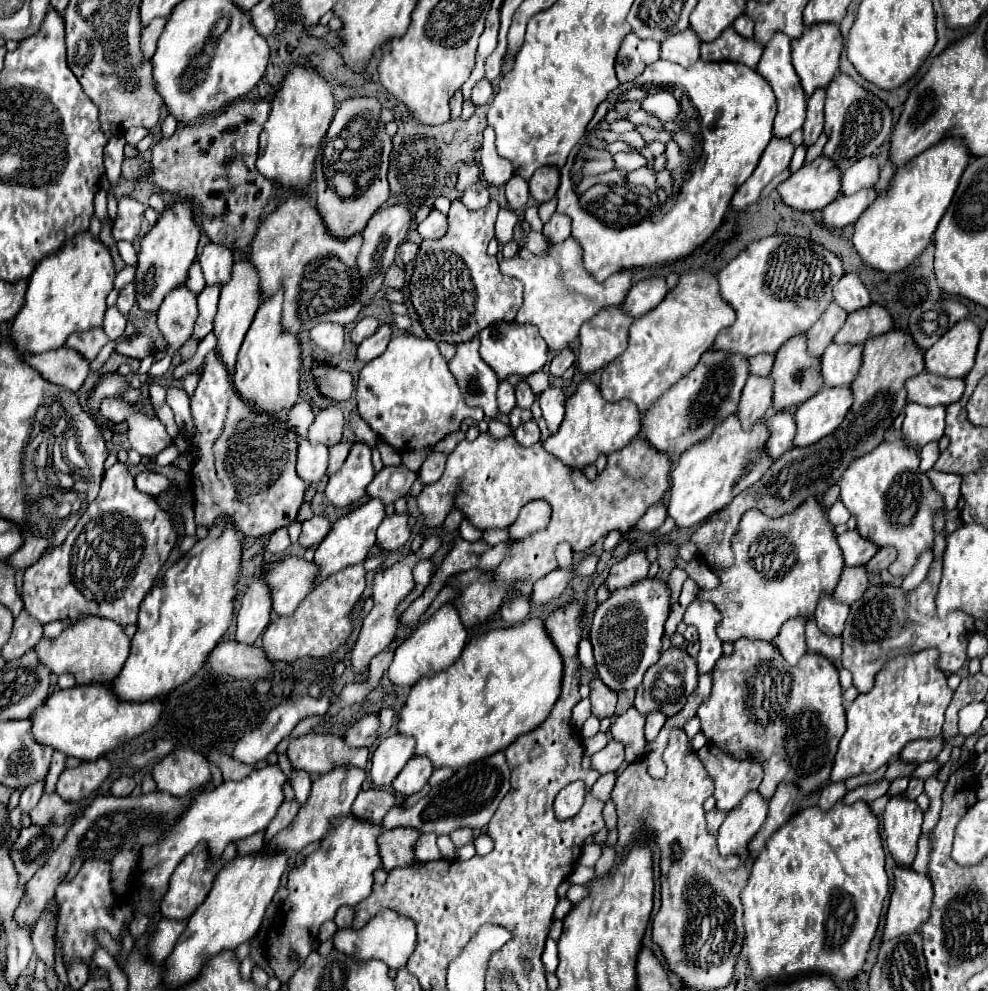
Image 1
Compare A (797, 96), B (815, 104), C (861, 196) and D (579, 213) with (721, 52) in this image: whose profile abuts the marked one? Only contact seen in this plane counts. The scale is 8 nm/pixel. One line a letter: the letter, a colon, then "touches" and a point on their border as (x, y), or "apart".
A: touches (760, 57)
B: apart
C: apart
D: touches (729, 60)

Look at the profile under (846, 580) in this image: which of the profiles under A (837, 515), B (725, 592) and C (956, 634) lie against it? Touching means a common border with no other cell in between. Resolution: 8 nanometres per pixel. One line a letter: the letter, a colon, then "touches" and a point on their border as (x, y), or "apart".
A: apart
B: touches (839, 578)
C: touches (861, 596)

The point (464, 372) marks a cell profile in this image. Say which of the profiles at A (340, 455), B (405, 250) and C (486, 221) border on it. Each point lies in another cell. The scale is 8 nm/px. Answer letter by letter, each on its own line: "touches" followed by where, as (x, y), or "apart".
A: apart
B: apart
C: touches (465, 340)

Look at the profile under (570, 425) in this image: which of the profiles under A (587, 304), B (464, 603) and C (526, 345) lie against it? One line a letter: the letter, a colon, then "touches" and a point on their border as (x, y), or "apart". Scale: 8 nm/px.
A: apart
B: touches (558, 458)
C: apart

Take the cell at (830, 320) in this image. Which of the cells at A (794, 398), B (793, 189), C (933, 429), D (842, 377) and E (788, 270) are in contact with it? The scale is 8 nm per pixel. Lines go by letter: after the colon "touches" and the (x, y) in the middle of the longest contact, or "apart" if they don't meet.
A: touches (807, 347)
B: apart
C: apart
D: touches (825, 348)
E: touches (819, 316)

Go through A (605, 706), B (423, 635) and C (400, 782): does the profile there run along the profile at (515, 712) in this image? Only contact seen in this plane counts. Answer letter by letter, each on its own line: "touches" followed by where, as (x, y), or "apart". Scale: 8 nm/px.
A: apart
B: touches (443, 668)
C: touches (426, 758)

